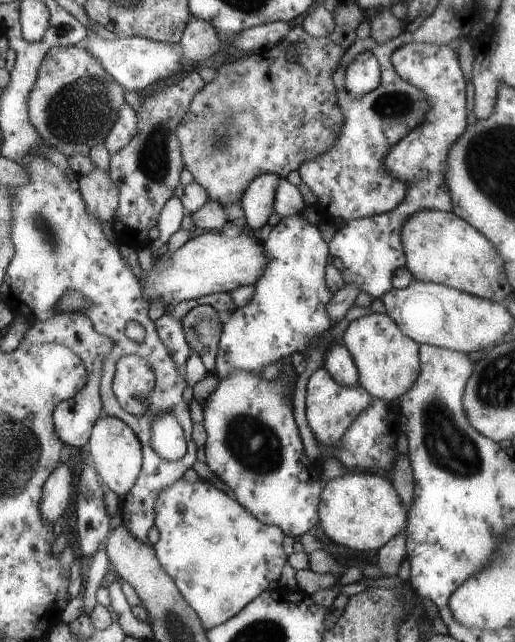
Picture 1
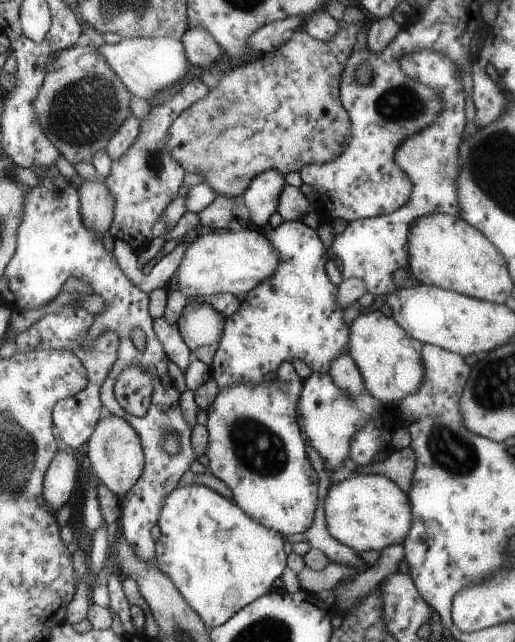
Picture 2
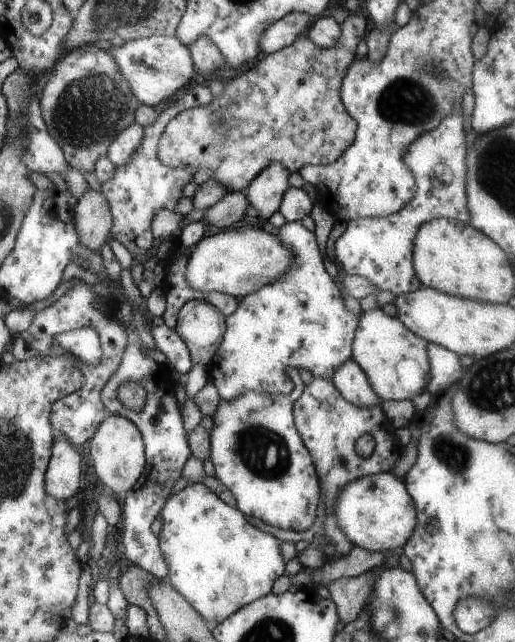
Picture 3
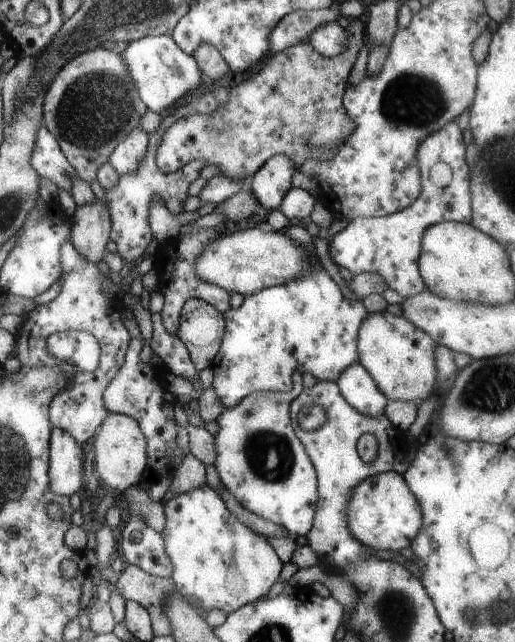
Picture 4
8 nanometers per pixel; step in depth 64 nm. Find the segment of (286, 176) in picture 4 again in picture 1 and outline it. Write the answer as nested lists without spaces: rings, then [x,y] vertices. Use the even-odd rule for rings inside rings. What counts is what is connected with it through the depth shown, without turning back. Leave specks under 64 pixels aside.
[[[261,174],[259,178],[253,180],[253,184],[249,186],[249,190],[245,192],[245,198],[241,200],[243,210],[245,210],[245,218],[247,224],[253,230],[261,230],[275,210],[275,202],[277,202],[277,190],[281,184],[281,176],[279,174]]]

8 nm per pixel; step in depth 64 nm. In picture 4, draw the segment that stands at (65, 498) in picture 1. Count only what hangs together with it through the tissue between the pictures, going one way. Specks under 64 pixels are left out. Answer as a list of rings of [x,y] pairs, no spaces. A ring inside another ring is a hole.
[[[55,428],[51,444],[51,482],[55,494],[75,494],[85,482],[87,472],[81,442],[69,430]]]

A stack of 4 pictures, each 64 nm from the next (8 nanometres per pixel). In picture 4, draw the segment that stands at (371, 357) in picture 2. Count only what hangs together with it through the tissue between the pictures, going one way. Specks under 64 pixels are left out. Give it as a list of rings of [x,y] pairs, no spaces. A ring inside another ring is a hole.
[[[389,312],[369,314],[363,320],[357,338],[357,362],[367,370],[389,402],[419,406],[433,394],[437,386],[437,342],[405,316],[397,318]]]

